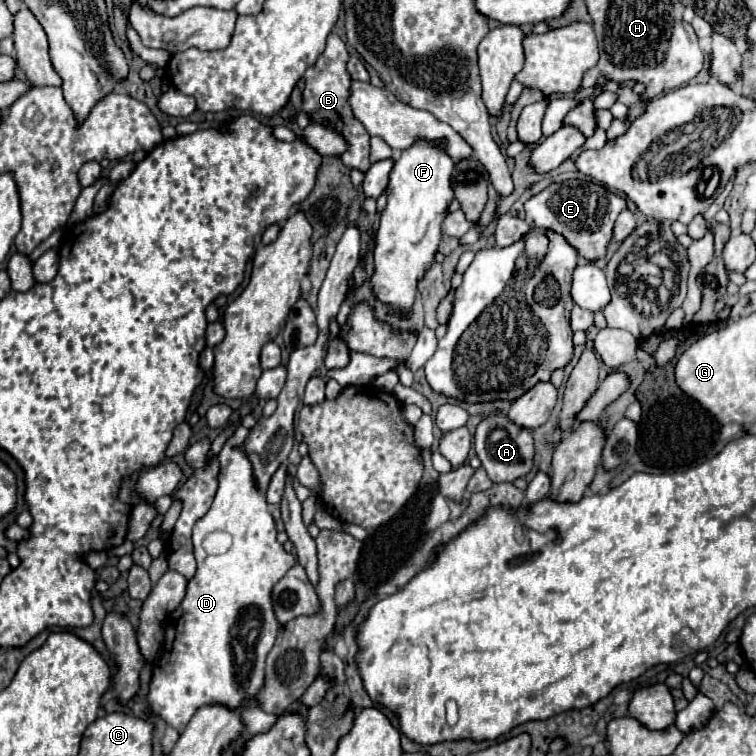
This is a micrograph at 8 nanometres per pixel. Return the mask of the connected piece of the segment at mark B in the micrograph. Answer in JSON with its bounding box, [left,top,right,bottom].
[302,33,370,171]

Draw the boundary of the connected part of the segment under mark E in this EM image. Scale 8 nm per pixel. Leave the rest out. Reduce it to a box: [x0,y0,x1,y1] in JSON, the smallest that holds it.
[524,181,626,261]

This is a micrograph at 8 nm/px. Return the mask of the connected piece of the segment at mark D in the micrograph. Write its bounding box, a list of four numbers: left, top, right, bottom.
[146,425,296,733]

